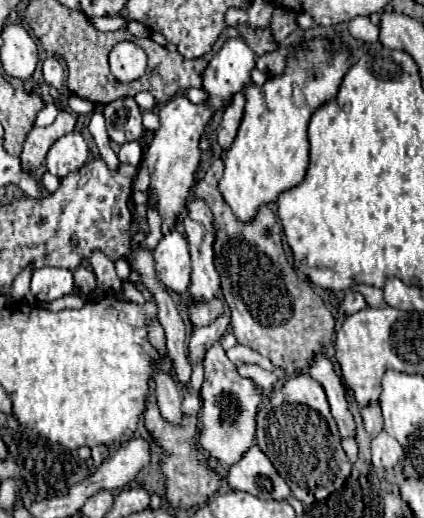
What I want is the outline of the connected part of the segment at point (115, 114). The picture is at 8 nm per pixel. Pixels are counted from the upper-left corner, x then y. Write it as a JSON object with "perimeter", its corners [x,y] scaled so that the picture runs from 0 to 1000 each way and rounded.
{"perimeter":[[[311,185],[278,189],[250,201],[250,251],[259,270],[278,278],[297,278],[307,270],[325,270],[340,255],[335,243],[335,212]]]}

